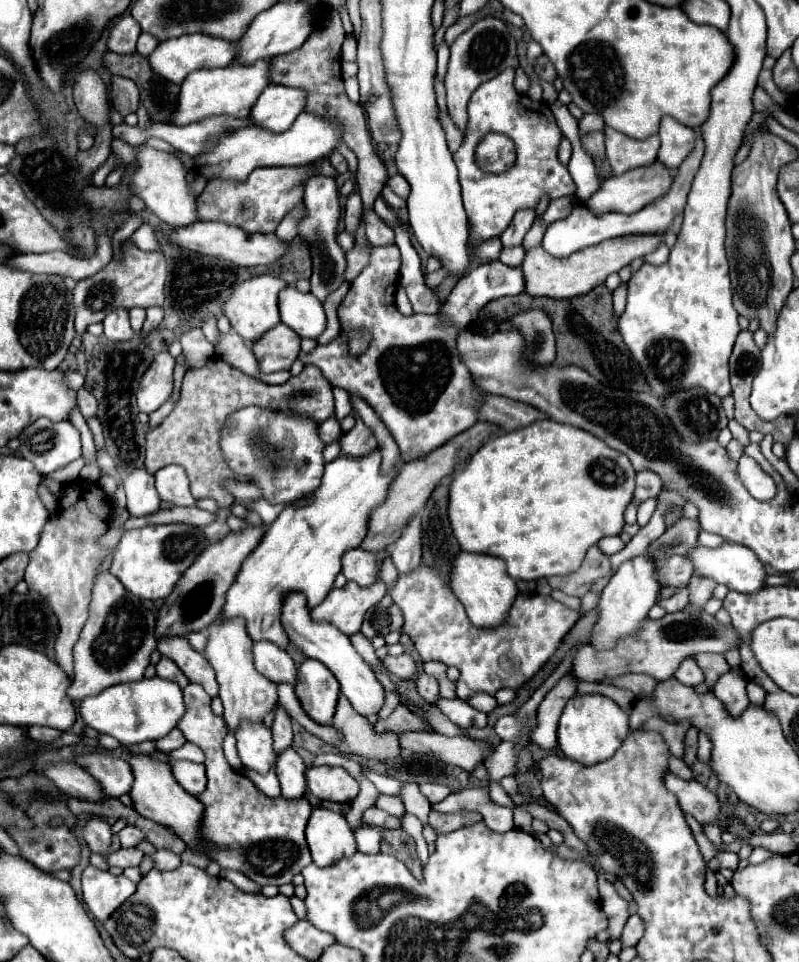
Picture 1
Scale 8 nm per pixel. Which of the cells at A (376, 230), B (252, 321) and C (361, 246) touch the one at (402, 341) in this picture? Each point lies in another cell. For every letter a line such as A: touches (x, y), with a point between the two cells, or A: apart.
A: touches (383, 246)
B: apart
C: touches (365, 266)

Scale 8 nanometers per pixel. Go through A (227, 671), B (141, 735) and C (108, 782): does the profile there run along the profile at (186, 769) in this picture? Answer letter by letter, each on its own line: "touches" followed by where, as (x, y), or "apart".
A: apart
B: apart
C: apart

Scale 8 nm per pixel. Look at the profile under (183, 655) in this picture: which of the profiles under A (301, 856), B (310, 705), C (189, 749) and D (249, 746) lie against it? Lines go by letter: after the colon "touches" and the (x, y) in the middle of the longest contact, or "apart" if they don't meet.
A: touches (202, 688)
B: apart
C: apart
D: apart

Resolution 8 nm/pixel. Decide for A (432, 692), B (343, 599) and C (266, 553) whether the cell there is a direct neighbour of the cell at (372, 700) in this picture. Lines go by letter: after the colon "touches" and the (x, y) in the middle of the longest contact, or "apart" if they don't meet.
A: apart
B: touches (327, 623)
C: touches (282, 609)

